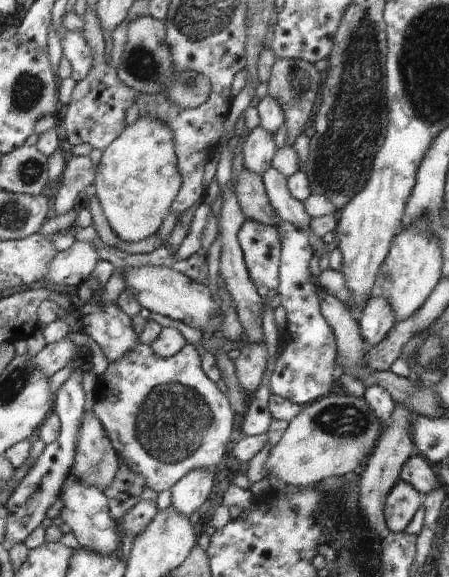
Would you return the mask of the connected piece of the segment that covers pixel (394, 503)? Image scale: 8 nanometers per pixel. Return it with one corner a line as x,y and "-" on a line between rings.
399,479
389,491
384,504
388,532
401,533
424,503
424,494

